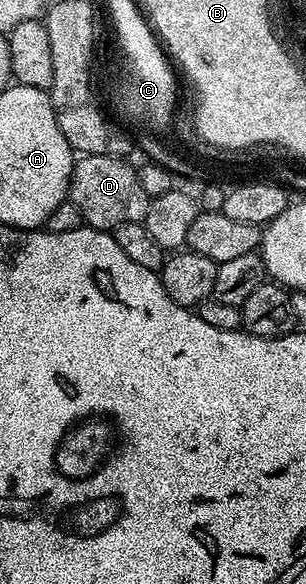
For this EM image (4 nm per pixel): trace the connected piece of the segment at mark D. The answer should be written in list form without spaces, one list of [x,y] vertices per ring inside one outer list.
[[[90,153],[74,160],[68,200],[79,207],[81,220],[88,228],[111,231],[119,227],[119,223],[144,222],[151,198],[143,191],[143,183],[139,183],[137,169],[127,162],[119,157]]]

